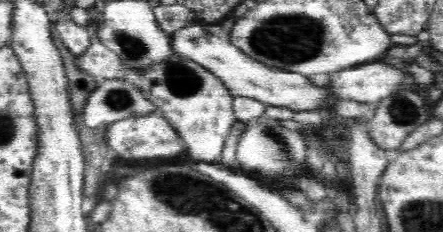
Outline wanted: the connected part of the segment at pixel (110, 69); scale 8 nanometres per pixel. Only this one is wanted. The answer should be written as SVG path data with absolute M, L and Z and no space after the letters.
M90 33L90 36L90 47L82 53L82 57L75 59L78 70L91 74L95 79L101 77L105 80L120 79L130 82L155 105L158 114L182 137L185 153L192 159L206 159L208 163L212 163L212 159L216 161L222 155L226 137L232 131L237 118L234 117L234 97L216 75L196 61L180 56L179 52L173 52L169 59L152 63L144 69L132 69L97 41L96 35Z

